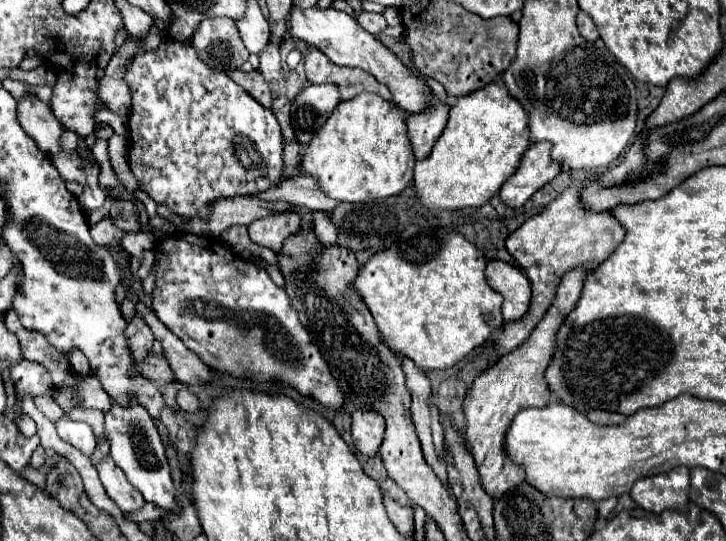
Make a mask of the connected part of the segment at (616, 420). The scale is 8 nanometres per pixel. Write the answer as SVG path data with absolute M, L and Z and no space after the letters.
M589 412L587 418L599 426L619 426L625 422L625 416L619 416L619 414L613 414L613 412Z

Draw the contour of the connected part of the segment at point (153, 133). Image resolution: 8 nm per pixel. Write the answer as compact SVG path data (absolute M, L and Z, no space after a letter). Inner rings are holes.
M165 38L159 48L155 50L139 50L127 64L125 78L127 86L131 88L131 114L129 114L129 168L137 182L141 184L141 190L153 198L157 204L167 206L171 212L193 218L193 216L207 216L207 206L217 198L231 198L231 196L255 196L257 192L263 192L271 188L273 184L279 184L283 180L283 162L281 162L281 130L275 114L269 108L263 108L255 98L249 96L249 92L243 92L239 84L235 84L227 74L213 72L207 64L203 64L191 44L183 44L175 38Z

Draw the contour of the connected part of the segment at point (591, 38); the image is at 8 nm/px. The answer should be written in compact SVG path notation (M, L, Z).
M579 12L577 14L577 28L579 28L579 34L587 40L587 42L595 42L599 38L599 32L593 24L593 20L585 14L585 12Z

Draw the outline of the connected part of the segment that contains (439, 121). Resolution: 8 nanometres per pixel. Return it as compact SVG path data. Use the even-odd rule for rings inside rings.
M431 92L427 108L419 114L407 116L407 132L417 160L423 160L429 156L433 144L437 142L439 134L443 132L443 126L449 120L449 110L451 106L439 102L439 98Z

